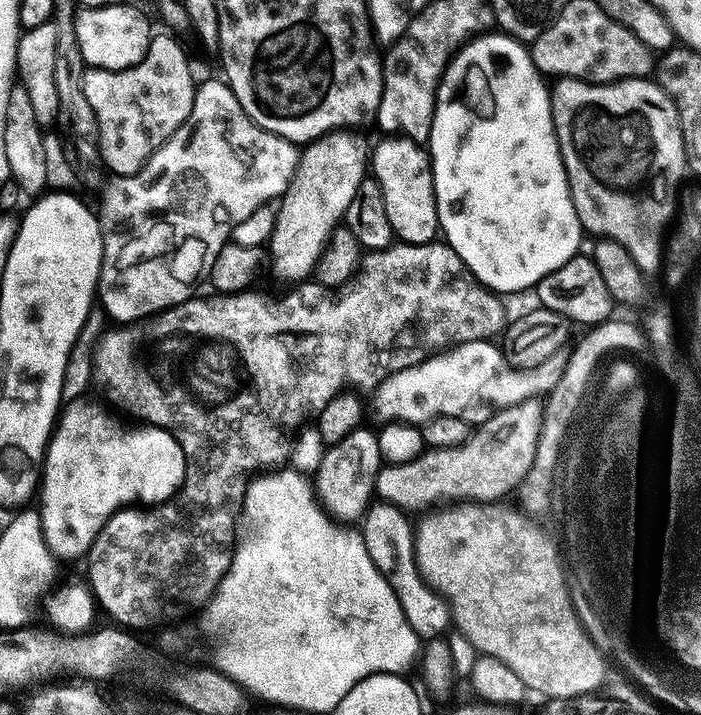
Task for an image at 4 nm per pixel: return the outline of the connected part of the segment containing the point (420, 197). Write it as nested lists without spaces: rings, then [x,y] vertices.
[[[388,134],[370,152],[370,172],[382,190],[382,202],[386,202],[386,218],[390,218],[392,235],[406,244],[430,244],[440,232],[432,157],[417,141],[399,134]]]

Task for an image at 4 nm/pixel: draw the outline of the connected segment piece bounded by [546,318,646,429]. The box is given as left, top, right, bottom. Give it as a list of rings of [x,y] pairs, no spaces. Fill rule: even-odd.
[[[609,318],[602,324],[598,324],[587,329],[588,332],[576,344],[573,352],[567,353],[568,361],[566,362],[566,370],[560,375],[556,385],[553,386],[550,399],[552,399],[553,408],[547,409],[546,424],[547,427],[560,428],[565,427],[566,421],[569,419],[568,411],[579,409],[582,401],[585,399],[586,393],[589,391],[588,379],[592,376],[592,371],[600,364],[600,359],[607,352],[616,352],[621,348],[622,351],[628,352],[632,348],[632,344],[636,348],[645,347],[645,336],[635,323],[628,320],[616,320],[617,318]],[[588,388],[588,389],[587,389]],[[585,391],[585,392],[584,392]],[[565,419],[565,420],[564,420]]]

